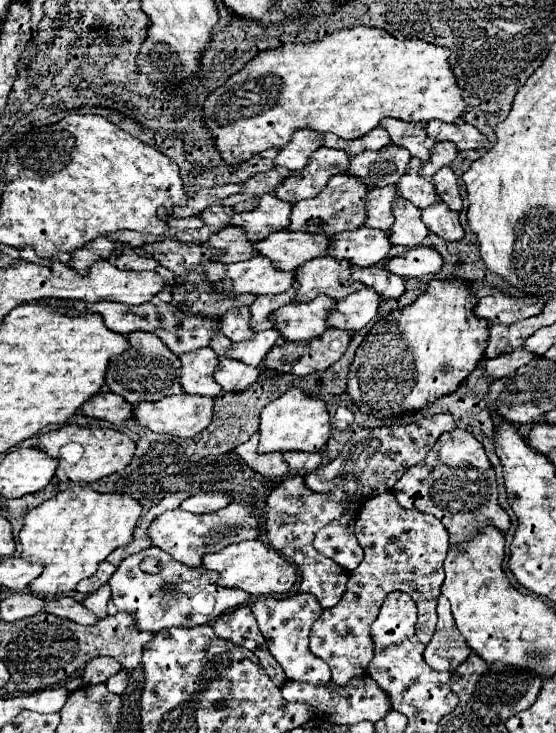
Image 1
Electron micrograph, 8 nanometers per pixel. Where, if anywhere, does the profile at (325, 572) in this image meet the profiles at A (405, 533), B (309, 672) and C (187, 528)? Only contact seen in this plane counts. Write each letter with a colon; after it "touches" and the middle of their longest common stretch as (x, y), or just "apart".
A: touches (342, 594)
B: touches (313, 596)
C: touches (261, 525)

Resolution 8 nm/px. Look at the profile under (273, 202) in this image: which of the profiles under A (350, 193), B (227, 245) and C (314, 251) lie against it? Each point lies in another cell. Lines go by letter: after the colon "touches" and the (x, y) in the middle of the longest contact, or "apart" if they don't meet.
A: touches (290, 216)
B: touches (244, 231)
C: touches (270, 234)

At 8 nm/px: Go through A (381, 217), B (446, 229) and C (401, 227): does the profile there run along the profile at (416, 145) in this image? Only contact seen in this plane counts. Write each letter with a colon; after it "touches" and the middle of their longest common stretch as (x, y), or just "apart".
A: apart
B: apart
C: apart

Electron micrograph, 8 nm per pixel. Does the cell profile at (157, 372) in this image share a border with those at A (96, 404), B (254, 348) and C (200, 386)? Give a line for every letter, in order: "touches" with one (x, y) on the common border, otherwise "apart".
A: touches (122, 397)
B: apart
C: touches (179, 374)

